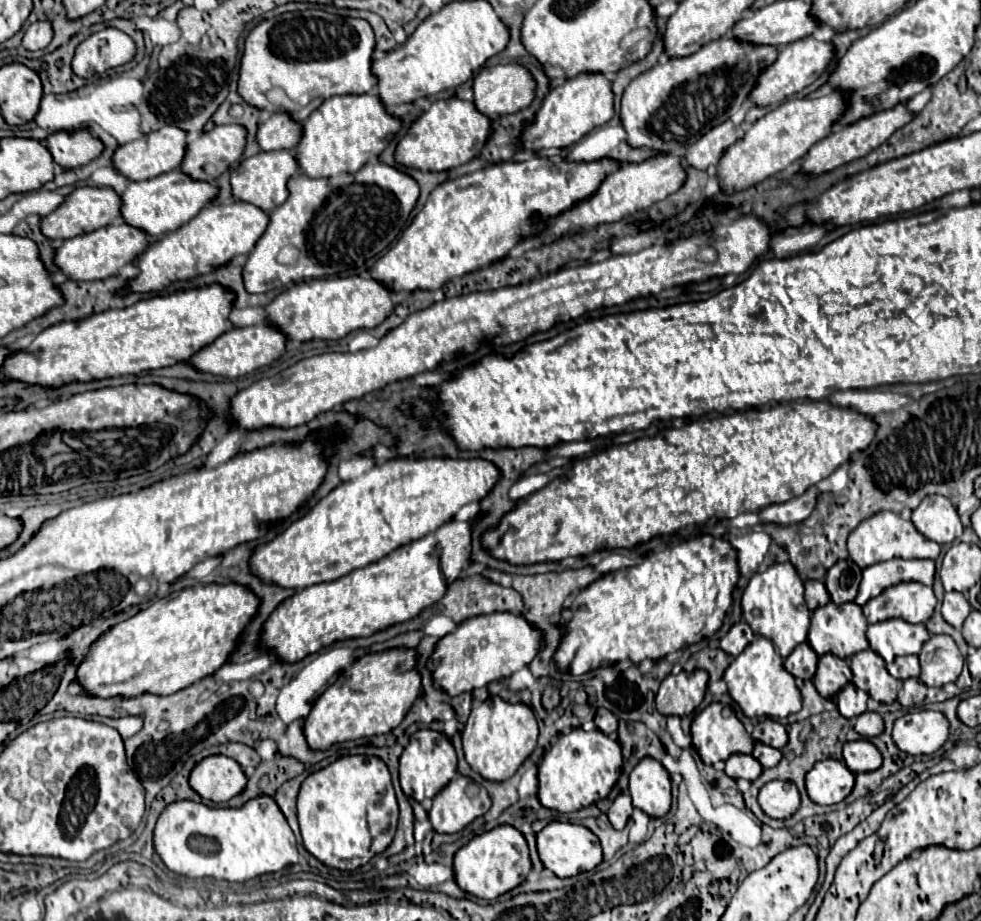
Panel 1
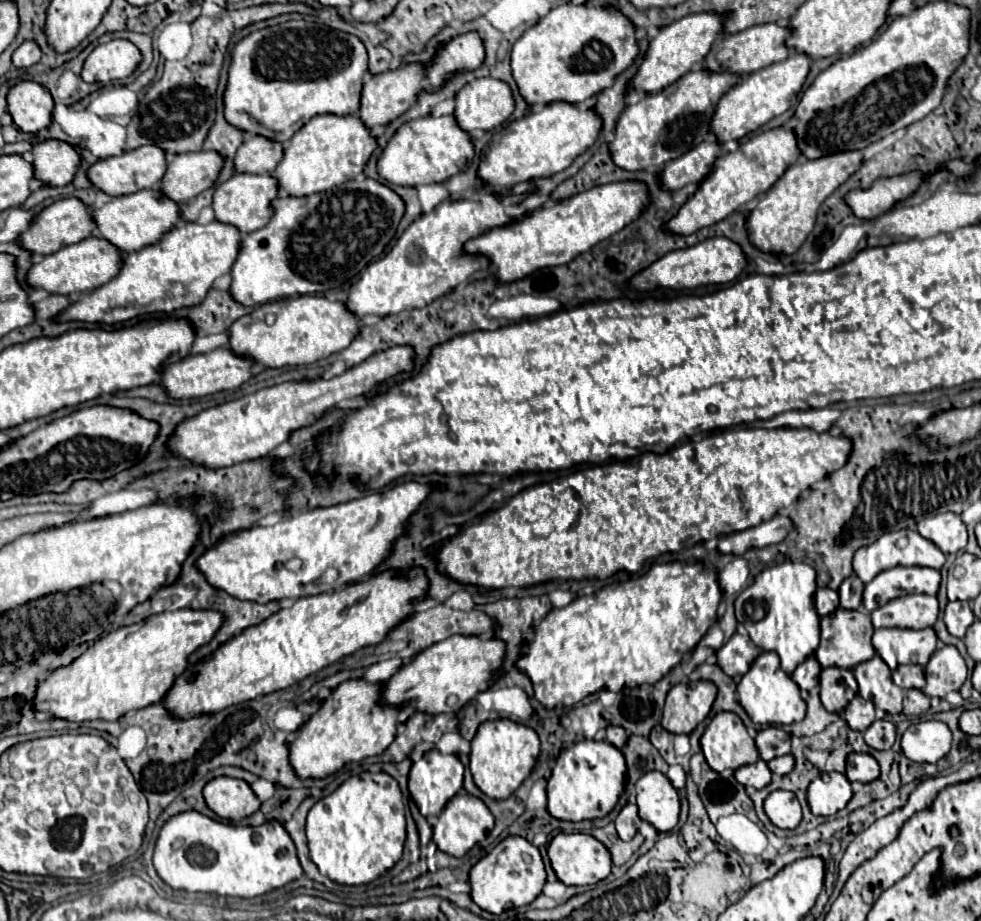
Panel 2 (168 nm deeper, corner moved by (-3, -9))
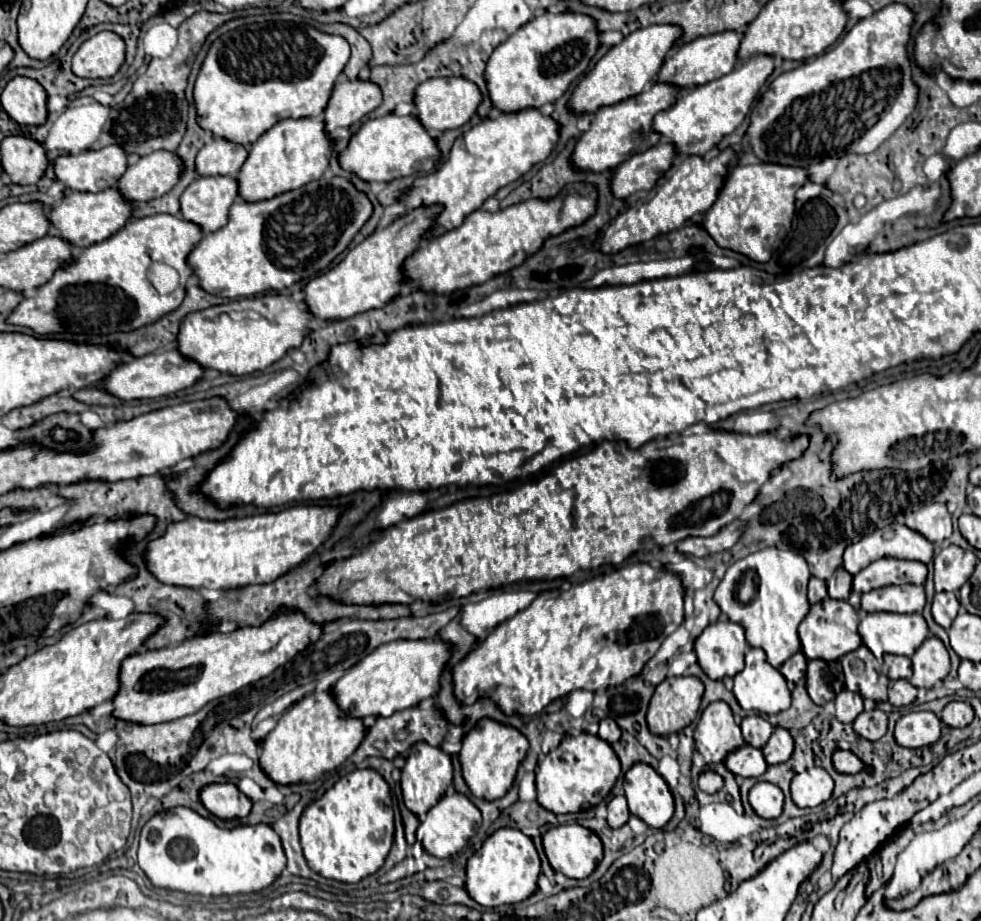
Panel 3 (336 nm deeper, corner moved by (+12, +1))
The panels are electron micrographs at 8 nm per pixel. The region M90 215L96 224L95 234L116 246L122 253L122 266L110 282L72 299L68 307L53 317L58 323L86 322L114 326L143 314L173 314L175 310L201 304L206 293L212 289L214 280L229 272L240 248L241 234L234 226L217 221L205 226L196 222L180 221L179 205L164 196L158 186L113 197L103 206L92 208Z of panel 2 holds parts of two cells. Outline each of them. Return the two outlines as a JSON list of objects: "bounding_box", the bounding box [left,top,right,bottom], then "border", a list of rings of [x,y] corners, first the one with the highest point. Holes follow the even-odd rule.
[{"bounding_box":[90,186,180,255],"border":[[[158,186],[113,197],[103,206],[92,208],[90,215],[96,224],[95,234],[116,246],[122,255],[158,242],[164,233],[180,222],[179,205],[164,196]]]},{"bounding_box":[53,221,241,326],"border":[[[180,221],[177,226],[164,233],[158,242],[123,255],[122,266],[110,282],[106,282],[89,293],[77,295],[72,299],[71,304],[56,314],[53,319],[58,323],[86,322],[114,326],[114,324],[123,324],[143,314],[173,314],[175,310],[201,304],[206,293],[212,289],[214,280],[229,272],[236,260],[240,239],[241,234],[237,228],[222,222],[215,221],[202,226],[196,222]]]}]

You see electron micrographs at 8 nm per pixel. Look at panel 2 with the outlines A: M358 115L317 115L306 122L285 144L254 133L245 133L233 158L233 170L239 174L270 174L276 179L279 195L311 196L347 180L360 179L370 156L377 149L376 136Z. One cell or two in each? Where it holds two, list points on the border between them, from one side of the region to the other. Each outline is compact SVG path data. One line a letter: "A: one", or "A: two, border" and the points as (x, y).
A: two, border (283, 144), (281, 157), (272, 172)

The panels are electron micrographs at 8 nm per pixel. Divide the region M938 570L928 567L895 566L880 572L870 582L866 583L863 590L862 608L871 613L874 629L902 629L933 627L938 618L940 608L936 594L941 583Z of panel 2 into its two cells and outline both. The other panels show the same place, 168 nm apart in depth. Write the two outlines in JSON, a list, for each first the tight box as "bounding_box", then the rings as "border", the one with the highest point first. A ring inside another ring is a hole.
[{"bounding_box":[862,566,941,613],"border":[[[895,566],[880,572],[863,590],[862,608],[872,613],[887,602],[907,594],[936,594],[941,583],[938,570],[928,567]]]},{"bounding_box":[871,594,940,629],"border":[[[907,594],[894,598],[871,613],[874,629],[902,629],[933,627],[940,612],[936,596]]]}]

